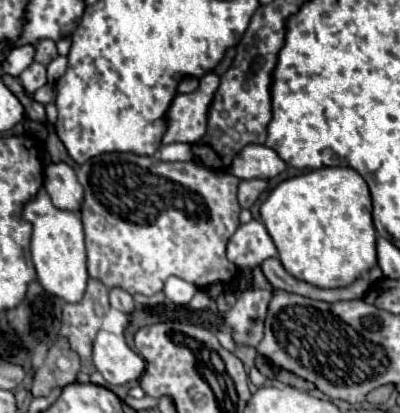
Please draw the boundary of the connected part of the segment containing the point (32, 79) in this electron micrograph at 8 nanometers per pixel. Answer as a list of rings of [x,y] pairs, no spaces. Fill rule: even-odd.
[[[31,63],[31,65],[19,75],[19,79],[21,79],[21,85],[25,87],[25,91],[35,93],[37,89],[41,89],[41,87],[47,83],[47,79],[45,79],[45,65],[41,65],[41,63]]]

